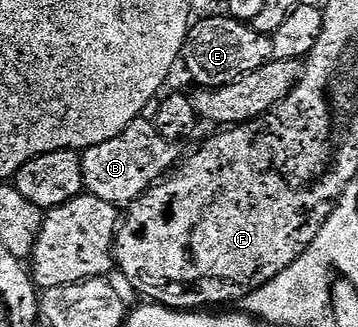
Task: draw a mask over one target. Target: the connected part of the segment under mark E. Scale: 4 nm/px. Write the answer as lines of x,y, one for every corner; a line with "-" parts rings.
224,18
194,22
189,28
189,36
185,38
183,67
185,63
198,88
225,87
274,60
273,40
268,34
261,34
238,19

